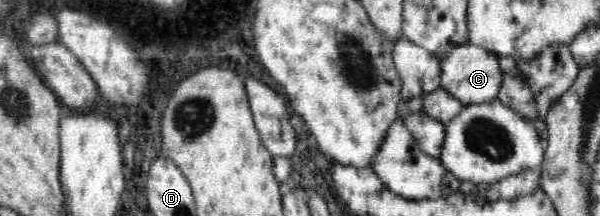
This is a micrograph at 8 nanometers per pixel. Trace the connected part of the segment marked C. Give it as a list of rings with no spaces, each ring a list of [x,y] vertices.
[[[462,43],[440,57],[440,86],[463,106],[488,103],[497,98],[501,77],[499,58],[494,53],[472,43]]]

